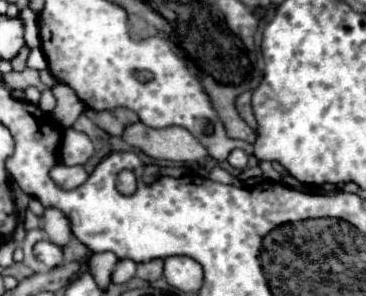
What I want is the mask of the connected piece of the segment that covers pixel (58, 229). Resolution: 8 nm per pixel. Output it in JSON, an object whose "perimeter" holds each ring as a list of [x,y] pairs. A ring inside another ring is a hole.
{"perimeter":[[[48,208],[42,216],[44,220],[44,230],[48,234],[48,238],[58,244],[58,246],[66,246],[70,242],[72,230],[70,230],[70,222],[66,220],[66,216],[60,210]]]}

